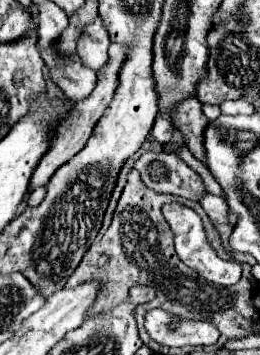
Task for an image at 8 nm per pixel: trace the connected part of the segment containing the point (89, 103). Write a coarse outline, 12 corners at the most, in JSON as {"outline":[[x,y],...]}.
{"outline":[[111,43],[97,87],[75,105],[31,177],[45,187],[87,145],[117,89],[127,49]]}

